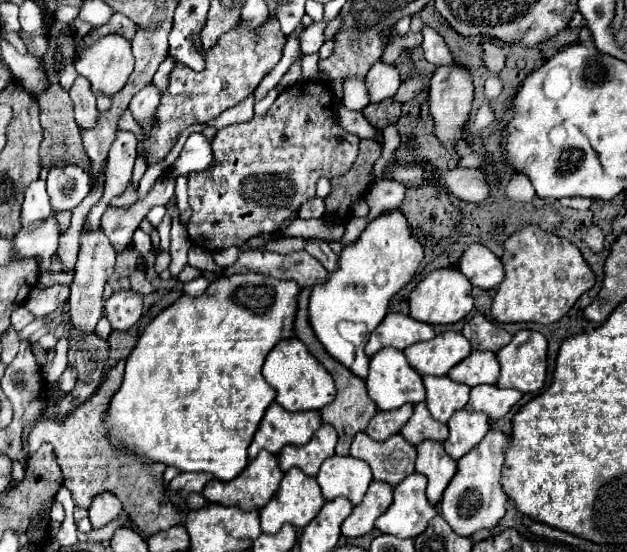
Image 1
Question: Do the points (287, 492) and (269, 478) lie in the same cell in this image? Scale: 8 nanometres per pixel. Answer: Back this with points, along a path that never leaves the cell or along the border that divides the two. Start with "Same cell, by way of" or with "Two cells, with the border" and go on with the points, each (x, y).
Two cells, with the border (260, 510), (272, 499), (278, 487), (280, 487), (285, 472)

